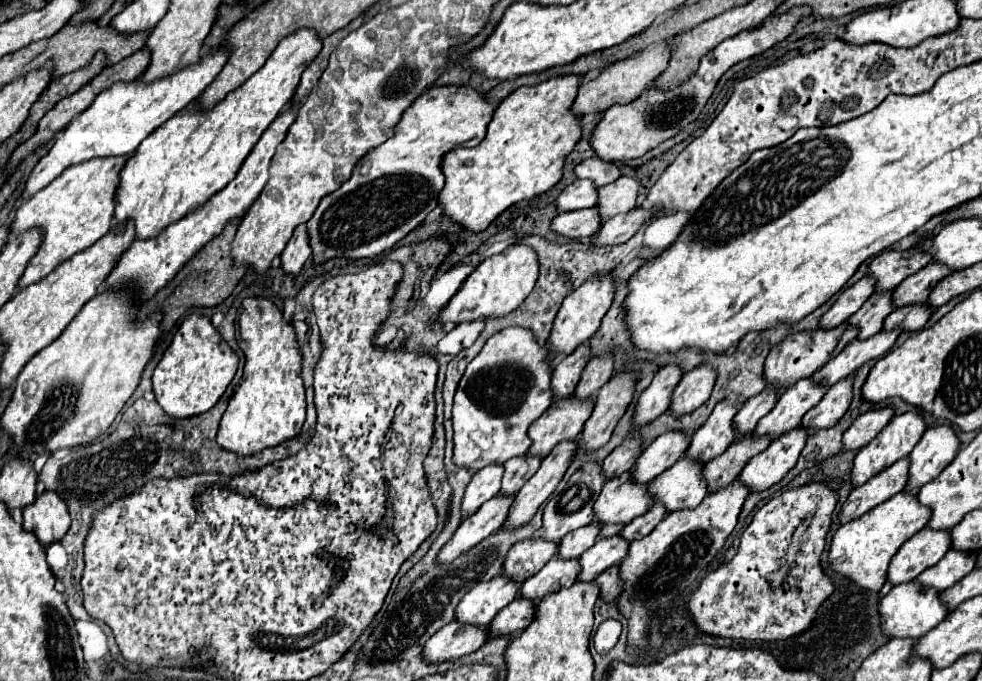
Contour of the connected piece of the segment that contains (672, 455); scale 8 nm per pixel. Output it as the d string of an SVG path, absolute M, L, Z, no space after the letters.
M668 432L656 438L650 446L642 450L638 456L634 468L632 468L632 480L638 484L646 484L664 470L668 470L676 460L680 460L688 448L688 438L680 432Z

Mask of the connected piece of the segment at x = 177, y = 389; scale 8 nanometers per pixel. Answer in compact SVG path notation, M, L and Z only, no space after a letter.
M188 316L178 332L172 338L172 344L166 348L162 360L158 362L152 384L156 402L172 418L192 418L196 414L208 412L220 396L226 392L238 368L238 356L234 350L220 338L218 330L204 316Z

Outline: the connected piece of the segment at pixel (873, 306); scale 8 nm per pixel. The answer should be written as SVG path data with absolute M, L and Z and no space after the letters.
M892 292L872 294L858 312L854 312L846 324L858 328L858 340L866 340L882 330L884 318L892 312Z

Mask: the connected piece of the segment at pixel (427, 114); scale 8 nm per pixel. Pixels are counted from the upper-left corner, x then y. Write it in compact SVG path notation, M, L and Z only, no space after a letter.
M434 86L420 94L402 114L400 122L396 124L396 134L388 138L388 142L372 148L372 152L364 154L364 158L356 162L350 180L320 200L314 216L306 222L312 260L316 264L324 264L332 258L374 258L398 244L436 208L438 192L444 188L444 174L440 170L442 156L472 138L476 146L484 138L492 114L494 106L468 86Z

